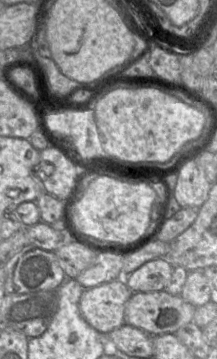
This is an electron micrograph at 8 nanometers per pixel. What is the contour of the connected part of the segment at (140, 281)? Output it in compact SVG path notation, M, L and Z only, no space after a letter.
M166 258L150 260L124 276L133 293L165 290L172 276L174 265Z

